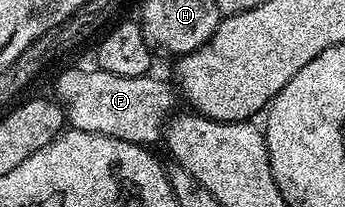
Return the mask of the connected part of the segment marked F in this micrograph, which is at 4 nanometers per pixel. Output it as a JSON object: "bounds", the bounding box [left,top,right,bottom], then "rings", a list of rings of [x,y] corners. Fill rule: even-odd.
{"bounds":[54,66,175,146],"rings":[[[91,66],[91,68],[66,68],[59,74],[54,88],[58,91],[56,99],[62,105],[71,129],[120,138],[129,144],[154,146],[157,140],[159,143],[163,139],[167,119],[175,111],[175,89],[173,87],[170,89],[164,81],[153,80],[152,77],[153,75],[150,74],[145,76],[121,76],[120,74],[104,72],[97,66]]]}

